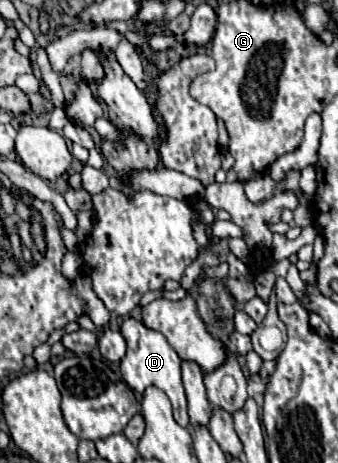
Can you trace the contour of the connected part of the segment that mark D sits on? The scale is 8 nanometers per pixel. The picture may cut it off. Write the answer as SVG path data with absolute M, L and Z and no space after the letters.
M126 317L122 321L120 333L126 339L126 355L120 359L120 373L122 379L130 385L132 391L142 393L146 387L154 385L158 389L162 389L172 407L174 407L174 419L182 425L188 427L188 411L186 411L186 395L184 395L184 387L182 387L182 377L180 377L180 357L178 353L172 349L172 345L168 343L168 339L154 329L148 329L142 321L134 319L134 317Z

